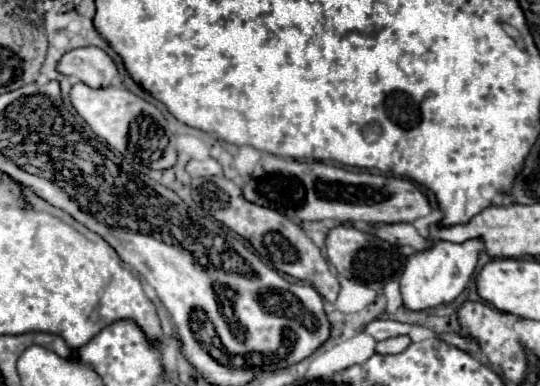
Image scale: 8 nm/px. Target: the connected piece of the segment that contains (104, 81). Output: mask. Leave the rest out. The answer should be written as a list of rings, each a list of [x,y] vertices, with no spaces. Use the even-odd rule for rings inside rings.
[[[74,48],[66,52],[60,60],[56,70],[64,76],[78,78],[80,82],[88,84],[90,88],[110,86],[118,74],[116,64],[112,58],[100,48]]]

